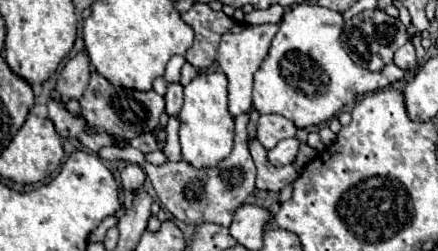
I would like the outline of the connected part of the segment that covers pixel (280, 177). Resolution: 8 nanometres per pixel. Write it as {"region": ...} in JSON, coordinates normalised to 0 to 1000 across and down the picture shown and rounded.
{"region":[[[582,434],[568,442],[568,594],[573,594],[573,618],[578,618],[578,641],[587,657],[587,753],[596,761],[623,761],[623,769],[637,769],[642,753],[651,753],[660,729],[669,729],[683,689],[687,689],[687,665],[674,657],[674,649],[660,649],[660,665],[619,665],[605,633],[605,586],[587,562],[582,546],[582,498],[587,498],[587,474],[591,474],[591,450]]]}

